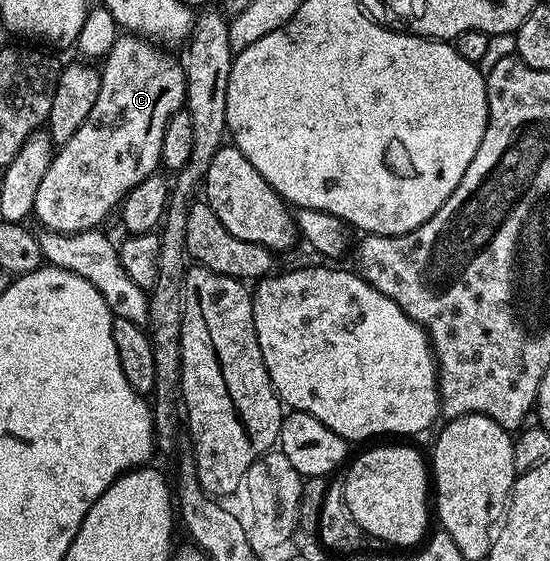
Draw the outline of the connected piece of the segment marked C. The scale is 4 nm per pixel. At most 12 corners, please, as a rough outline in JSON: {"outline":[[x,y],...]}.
{"outline":[[123,34],[81,130],[33,202],[46,231],[98,229],[160,171],[182,63]]}

